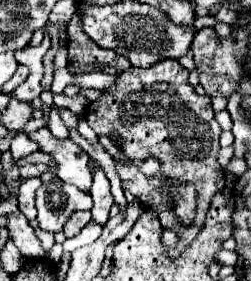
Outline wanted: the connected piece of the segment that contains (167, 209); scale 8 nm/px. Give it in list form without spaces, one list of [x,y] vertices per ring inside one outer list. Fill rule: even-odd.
[[[159,61],[157,65],[153,65],[153,69],[127,69],[123,75],[119,75],[119,83],[115,87],[107,89],[105,95],[101,95],[97,101],[89,103],[85,109],[85,119],[97,135],[117,133],[117,137],[121,137],[121,141],[125,141],[125,145],[121,145],[119,153],[123,153],[129,159],[155,157],[161,161],[161,173],[153,175],[153,177],[143,175],[135,165],[125,165],[121,161],[115,161],[115,165],[117,165],[123,189],[131,191],[135,197],[139,197],[145,207],[159,213],[161,227],[171,229],[177,235],[191,235],[191,227],[203,227],[211,197],[225,185],[225,173],[217,161],[217,153],[221,149],[219,147],[221,125],[213,117],[211,99],[207,95],[197,95],[195,89],[189,85],[187,75],[189,75],[189,71],[185,67],[181,67],[179,61]],[[167,179],[171,179],[173,185],[193,183],[197,187],[197,217],[191,227],[183,227],[177,221],[177,217],[173,215],[173,209],[171,209],[173,205],[167,199]]]

